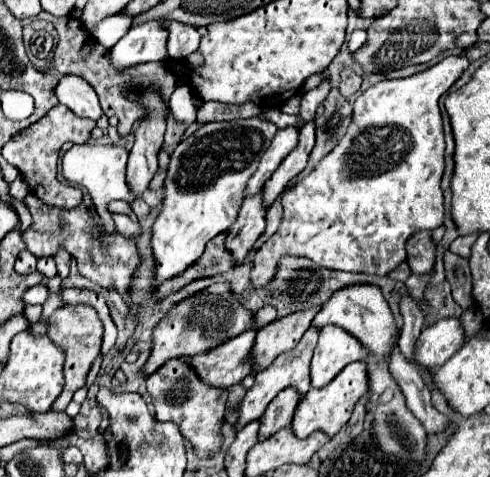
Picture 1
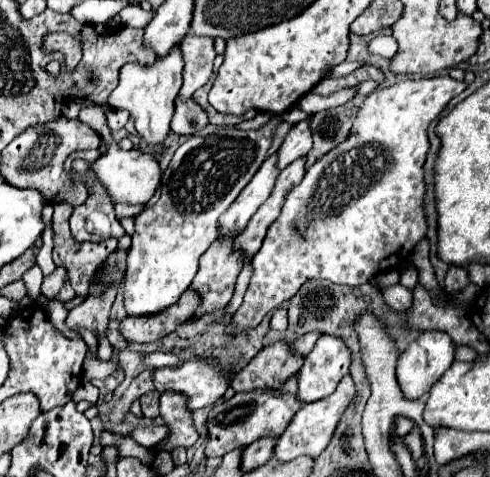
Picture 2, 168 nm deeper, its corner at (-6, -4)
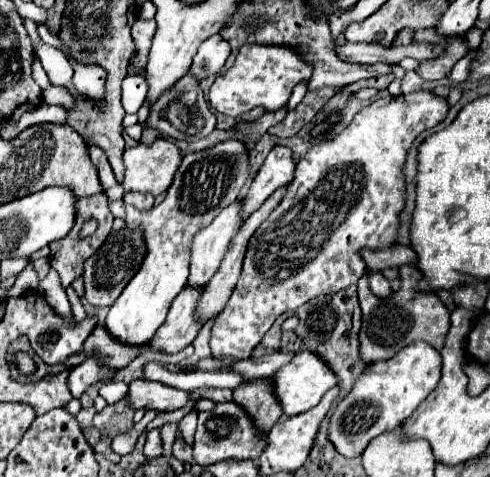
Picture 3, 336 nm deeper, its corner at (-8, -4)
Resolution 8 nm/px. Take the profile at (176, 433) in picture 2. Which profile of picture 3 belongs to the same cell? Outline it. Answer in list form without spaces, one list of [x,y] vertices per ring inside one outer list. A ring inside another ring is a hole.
[[[146,413],[134,429],[130,429],[130,431],[124,433],[124,435],[115,436],[111,444],[112,451],[120,456],[129,454],[130,451],[134,449],[138,437],[144,433],[146,425],[148,425],[156,415],[160,415],[160,413]]]

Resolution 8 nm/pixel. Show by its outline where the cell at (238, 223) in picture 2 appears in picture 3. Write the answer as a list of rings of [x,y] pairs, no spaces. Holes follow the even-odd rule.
[[[240,201],[228,205],[220,211],[220,215],[204,229],[200,229],[190,247],[190,275],[186,287],[202,287],[216,273],[220,265],[220,257],[224,257],[224,249],[228,249],[228,241],[232,233],[240,229]]]

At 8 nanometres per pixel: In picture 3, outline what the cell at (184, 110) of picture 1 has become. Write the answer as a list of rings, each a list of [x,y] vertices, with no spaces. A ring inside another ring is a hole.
[[[212,35],[210,39],[206,39],[192,61],[192,71],[196,73],[196,79],[202,81],[208,75],[218,75],[228,57],[230,57],[228,41],[224,41],[220,35]]]

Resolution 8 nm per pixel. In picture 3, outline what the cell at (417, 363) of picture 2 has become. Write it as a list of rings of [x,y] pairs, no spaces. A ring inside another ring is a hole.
[[[414,343],[404,347],[392,359],[376,361],[358,377],[352,391],[338,401],[328,427],[328,439],[344,457],[358,457],[368,443],[388,431],[394,431],[412,411],[430,395],[442,375],[442,357],[428,343]]]

